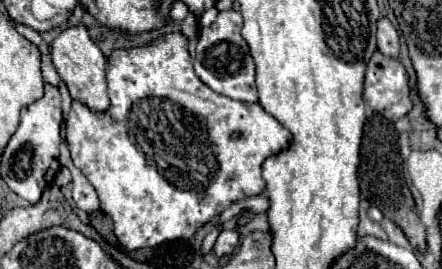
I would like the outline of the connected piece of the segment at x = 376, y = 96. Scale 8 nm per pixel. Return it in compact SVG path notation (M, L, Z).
M375 51L365 71L363 99L375 113L389 121L405 117L413 107L405 67L397 59Z

